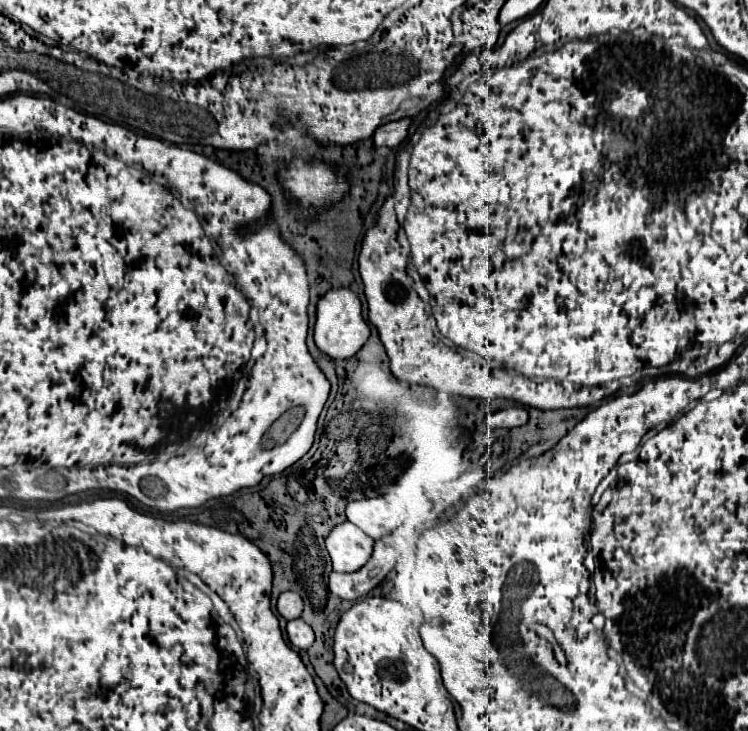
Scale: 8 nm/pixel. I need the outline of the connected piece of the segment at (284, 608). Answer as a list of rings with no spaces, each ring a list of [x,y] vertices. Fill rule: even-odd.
[[[286,591],[286,593],[282,593],[278,597],[278,605],[276,607],[278,607],[280,615],[290,621],[290,619],[298,619],[302,615],[304,601],[296,591]]]

